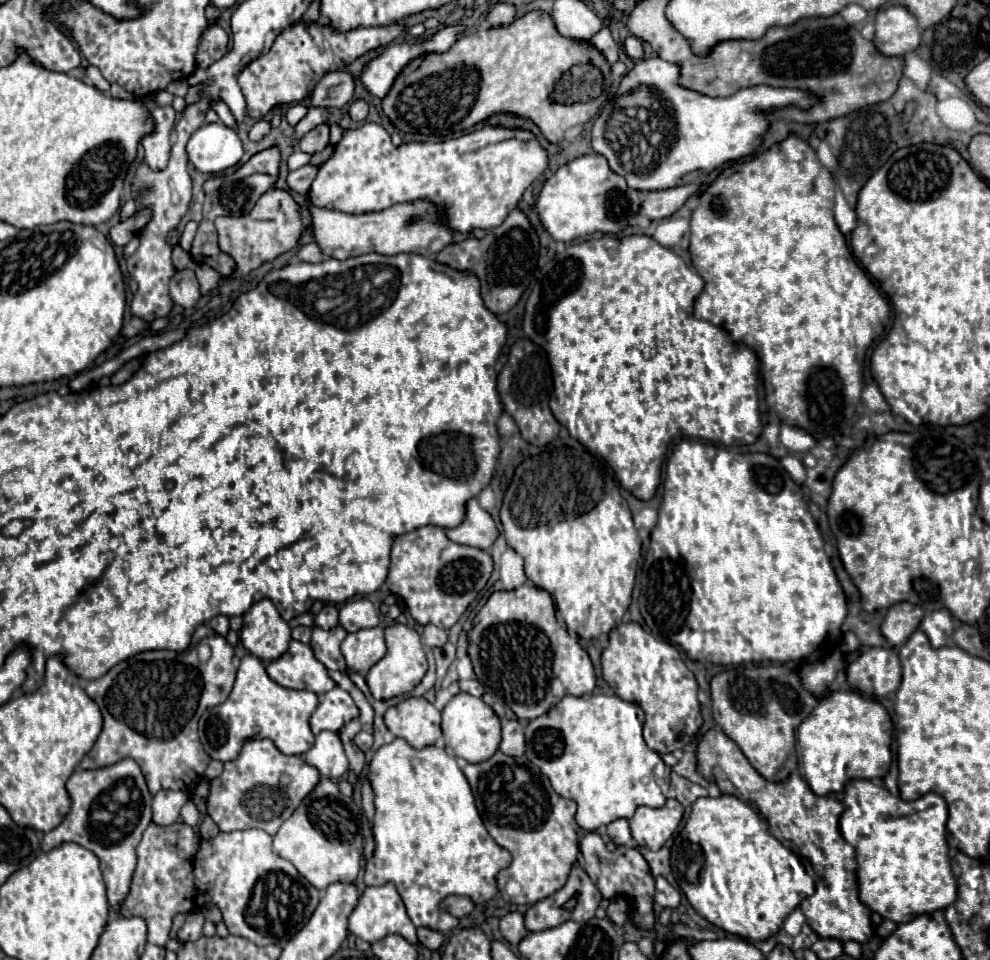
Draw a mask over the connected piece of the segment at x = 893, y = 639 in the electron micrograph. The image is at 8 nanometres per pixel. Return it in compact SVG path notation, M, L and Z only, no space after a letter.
M898 602L888 610L880 626L880 632L884 634L890 646L900 646L918 628L922 616L924 616L924 610L920 606L910 602Z

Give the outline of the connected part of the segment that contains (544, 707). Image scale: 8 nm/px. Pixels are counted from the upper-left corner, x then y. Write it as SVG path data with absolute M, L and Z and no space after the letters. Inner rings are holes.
M522 584L516 590L500 590L488 598L488 602L476 614L474 628L468 634L468 656L478 680L488 684L512 708L512 712L524 720L546 714L564 696L590 694L596 686L594 666L586 650L582 650L580 644L568 636L562 624L558 624L550 594L532 584Z

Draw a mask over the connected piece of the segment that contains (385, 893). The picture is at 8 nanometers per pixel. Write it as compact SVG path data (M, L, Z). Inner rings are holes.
M384 884L384 886L368 886L360 898L356 908L352 910L350 918L348 918L348 930L352 934L356 934L358 938L366 940L366 942L378 942L380 938L388 936L388 934L400 934L402 938L406 938L410 944L416 944L416 926L412 926L412 920L406 914L404 902L396 890L396 886L392 884Z

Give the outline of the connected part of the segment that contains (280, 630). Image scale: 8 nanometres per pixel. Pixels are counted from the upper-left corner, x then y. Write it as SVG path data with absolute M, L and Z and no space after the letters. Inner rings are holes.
M268 598L254 602L244 614L240 638L244 648L264 662L282 656L292 640L288 622L278 614L276 606Z

